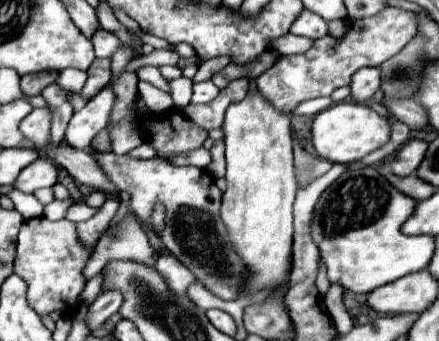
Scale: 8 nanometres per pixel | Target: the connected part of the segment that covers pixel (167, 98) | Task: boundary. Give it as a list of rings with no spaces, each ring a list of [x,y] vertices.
[[[141,81],[141,97],[153,113],[167,111],[169,105],[171,105],[171,95],[169,93],[165,93],[165,91],[161,91],[161,89],[153,87],[151,83],[145,83],[145,81]]]

